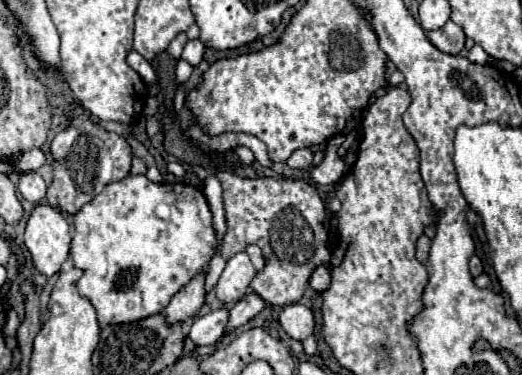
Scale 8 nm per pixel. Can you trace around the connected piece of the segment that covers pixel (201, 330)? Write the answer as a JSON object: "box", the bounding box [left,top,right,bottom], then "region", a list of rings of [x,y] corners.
{"box":[187,308,229,346],"region":[[[225,308],[213,310],[213,312],[197,318],[187,336],[197,346],[209,346],[209,344],[219,342],[223,338],[227,322],[229,322],[229,310],[225,310]]]}

